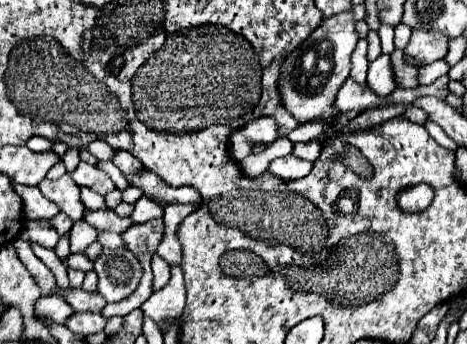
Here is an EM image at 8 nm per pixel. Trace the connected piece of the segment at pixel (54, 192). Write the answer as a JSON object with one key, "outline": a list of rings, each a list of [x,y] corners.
{"outline":[[[65,173],[63,177],[51,181],[51,179],[43,179],[43,183],[39,183],[39,191],[51,199],[53,203],[57,203],[59,207],[71,207],[71,220],[73,222],[81,220],[83,217],[83,203],[79,197],[79,187],[77,183],[73,183],[73,179]]]}

